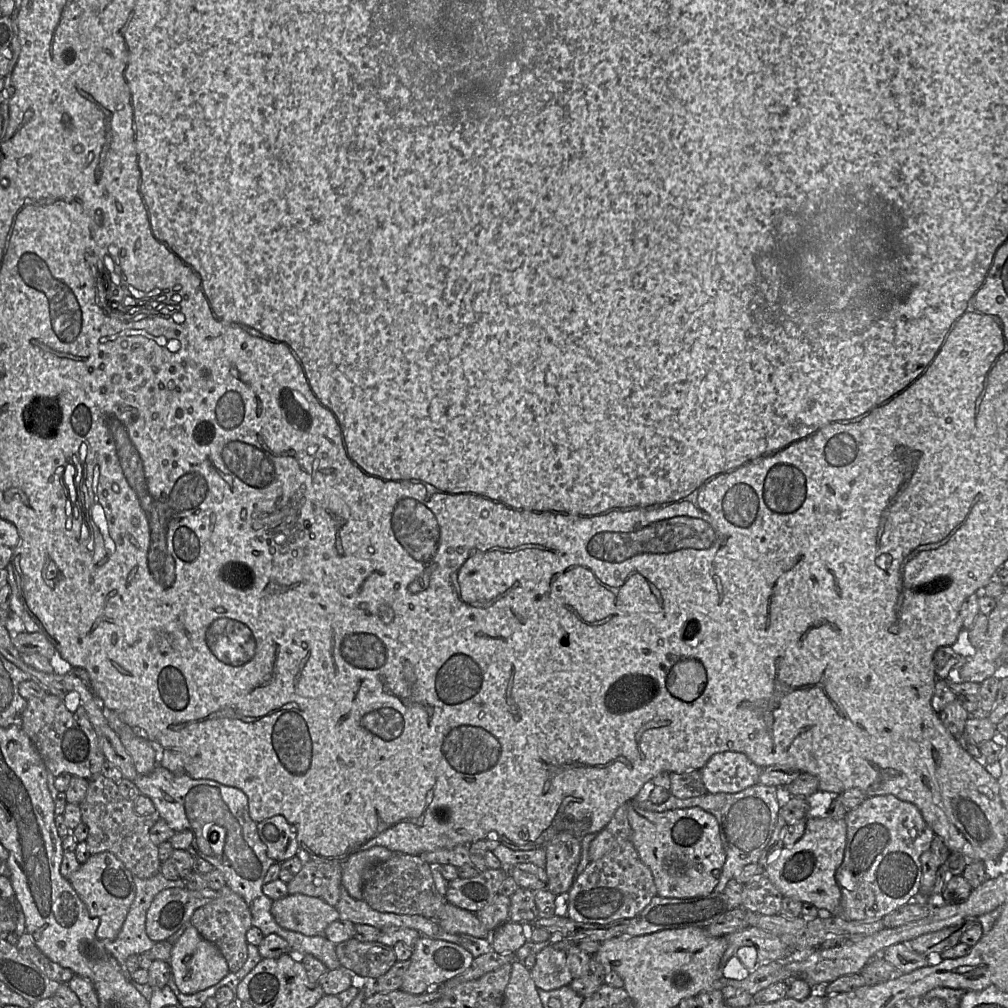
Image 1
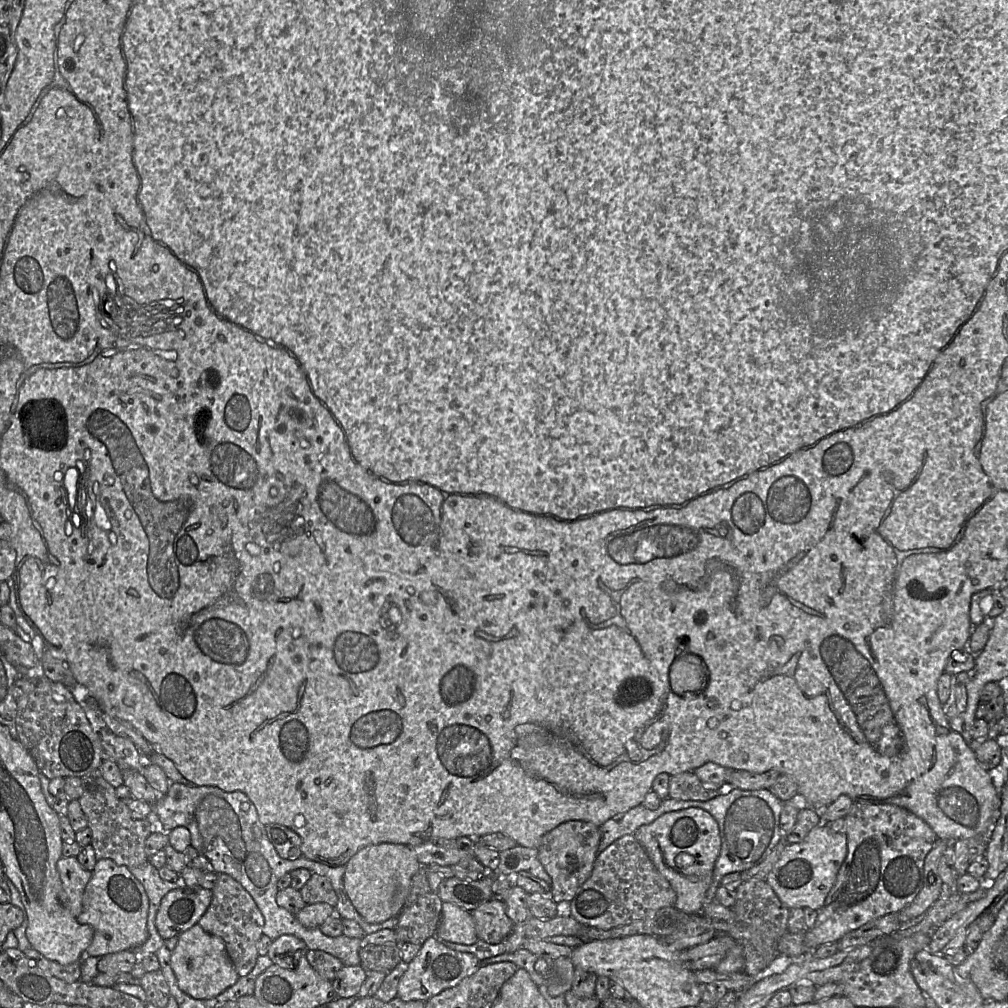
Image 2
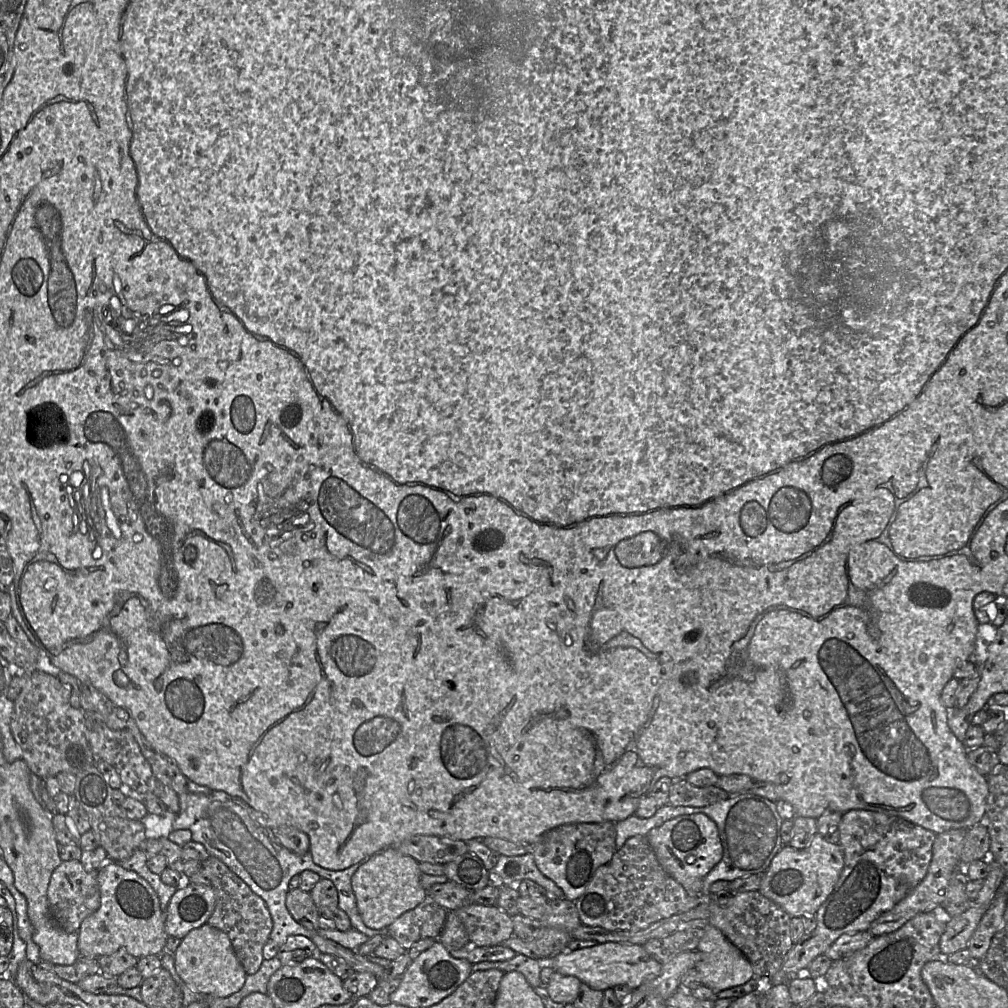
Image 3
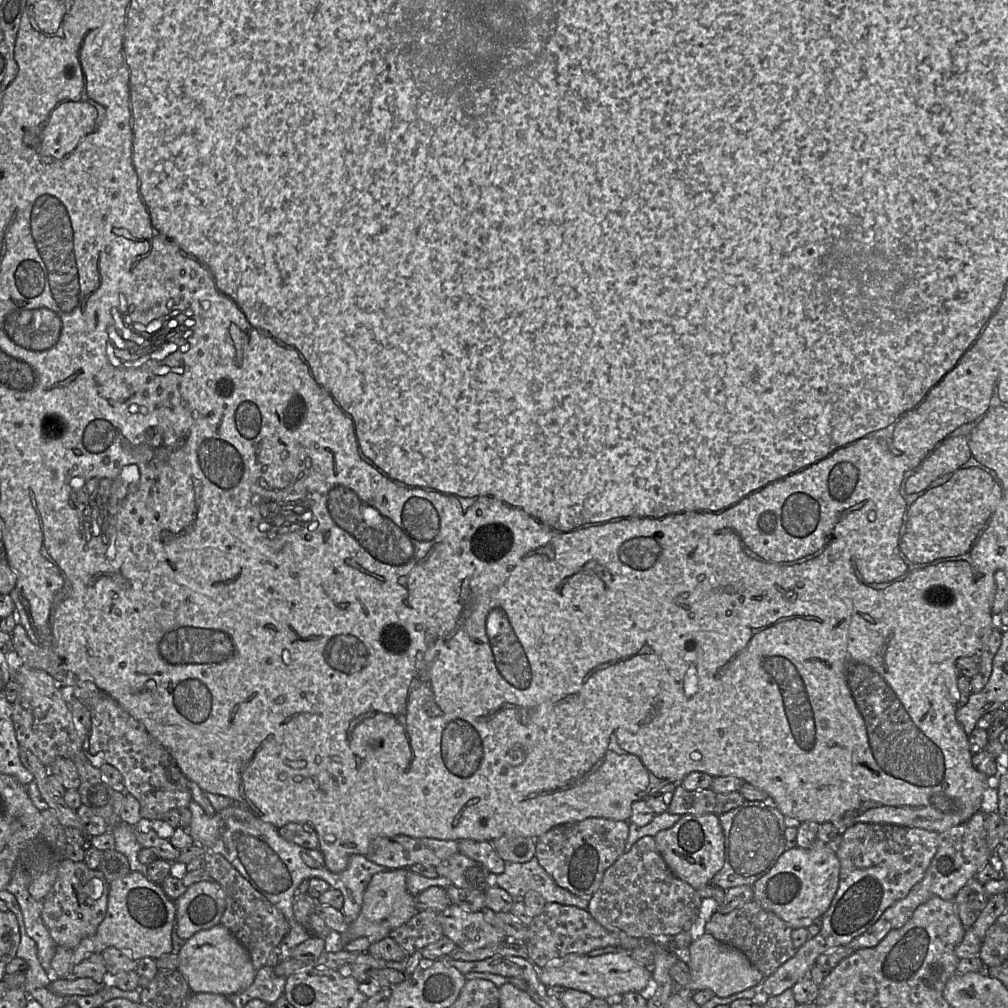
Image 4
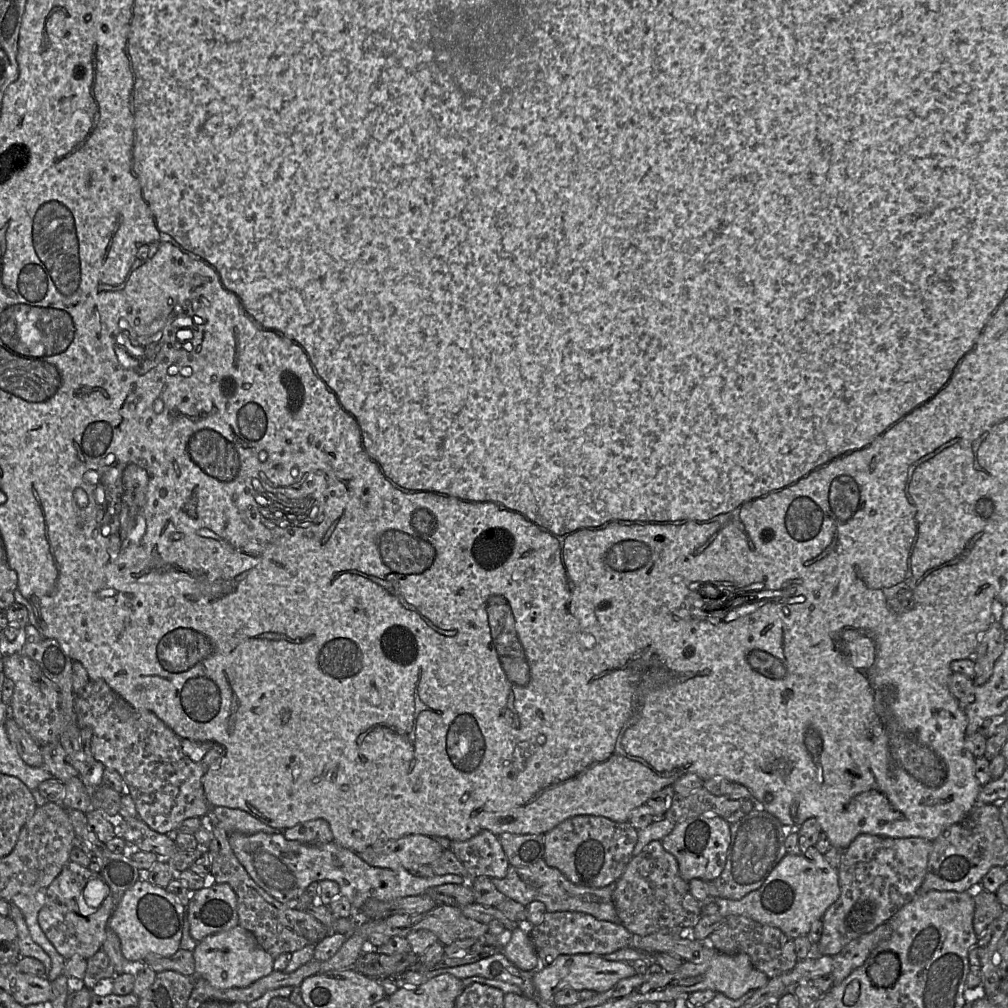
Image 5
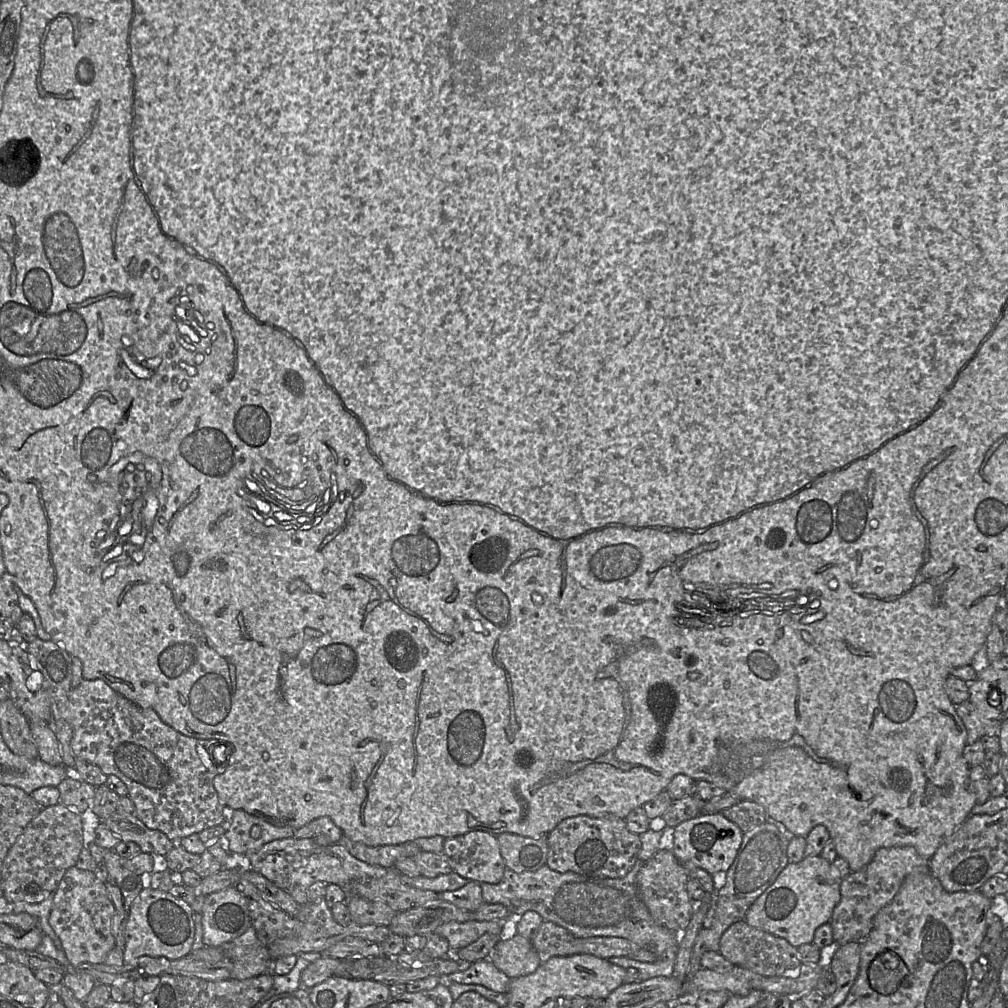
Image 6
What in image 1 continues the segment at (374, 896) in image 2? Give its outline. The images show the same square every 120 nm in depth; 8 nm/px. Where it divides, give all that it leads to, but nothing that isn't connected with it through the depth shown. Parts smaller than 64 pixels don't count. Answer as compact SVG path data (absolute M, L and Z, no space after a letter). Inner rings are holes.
M374 846L370 849L363 850L351 855L345 862L343 862L341 884L345 887L349 895L356 900L362 900L363 884L367 877L367 871L375 864L390 859L395 853L401 853L401 852L393 852L382 846Z

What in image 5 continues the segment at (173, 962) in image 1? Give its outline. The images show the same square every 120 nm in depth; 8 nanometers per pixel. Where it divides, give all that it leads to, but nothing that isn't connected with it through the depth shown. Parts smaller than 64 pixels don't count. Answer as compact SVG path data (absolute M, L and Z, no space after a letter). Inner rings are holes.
M240 925L199 941L193 950L195 975L218 989L247 987L274 970L274 958Z

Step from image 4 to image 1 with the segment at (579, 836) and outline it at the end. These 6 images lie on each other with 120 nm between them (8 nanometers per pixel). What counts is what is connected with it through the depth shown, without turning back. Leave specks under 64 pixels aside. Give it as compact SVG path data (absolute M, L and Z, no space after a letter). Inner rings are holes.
M569 832L555 835L545 845L548 887L554 895L568 893L581 858L581 840Z

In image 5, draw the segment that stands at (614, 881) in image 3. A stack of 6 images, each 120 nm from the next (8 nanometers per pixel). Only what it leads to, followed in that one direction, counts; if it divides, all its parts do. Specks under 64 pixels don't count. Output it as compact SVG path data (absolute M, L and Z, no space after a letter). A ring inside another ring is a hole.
M660 841L650 842L639 854L631 858L622 875L614 884L612 900L618 922L633 935L669 934L680 936L681 933L692 932L702 917L700 902L692 895L689 883L681 877L677 860L663 848Z

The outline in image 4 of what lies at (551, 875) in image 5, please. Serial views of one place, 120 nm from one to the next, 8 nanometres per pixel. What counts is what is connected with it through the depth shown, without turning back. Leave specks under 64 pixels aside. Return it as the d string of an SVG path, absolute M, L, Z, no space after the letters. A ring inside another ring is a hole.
M536 856L524 863L505 861L503 873L489 874L488 886L493 885L505 889L515 899L521 899L533 890L541 894L547 903L576 906L585 910L590 900L588 895L576 895L560 887L542 868Z

